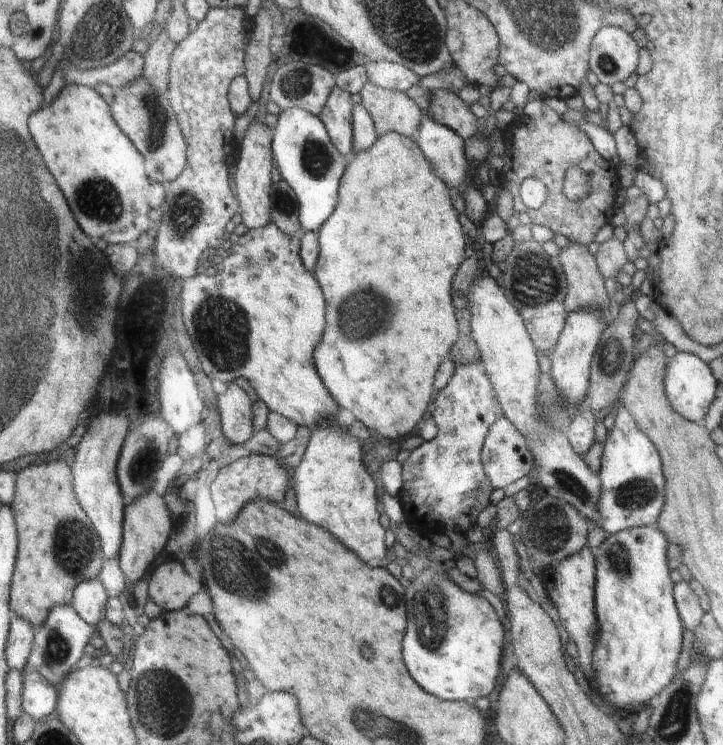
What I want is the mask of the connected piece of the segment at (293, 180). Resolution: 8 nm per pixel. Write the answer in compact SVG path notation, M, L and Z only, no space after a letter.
M292 107L280 111L272 150L276 168L290 185L299 202L299 223L304 230L317 233L330 217L338 202L339 180L349 158L337 151L320 117Z

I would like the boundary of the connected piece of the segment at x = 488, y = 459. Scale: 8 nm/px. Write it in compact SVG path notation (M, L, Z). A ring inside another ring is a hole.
M506 418L495 422L482 448L483 466L495 488L506 488L532 470L525 436Z

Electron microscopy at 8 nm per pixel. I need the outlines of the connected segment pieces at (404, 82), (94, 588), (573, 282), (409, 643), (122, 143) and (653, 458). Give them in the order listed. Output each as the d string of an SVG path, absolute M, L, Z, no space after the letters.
M368 61L365 69L370 82L392 91L405 93L420 80L415 71L390 61Z
M98 578L79 584L73 605L80 616L98 630L101 622L107 618L107 606L111 597L105 582Z
M569 243L558 256L567 271L567 311L569 313L588 306L608 309L609 302L604 290L604 278L597 260L582 243Z
M447 566L437 571L429 567L420 572L406 586L408 590L408 634L404 634L404 662L412 670L412 678L424 686L430 694L444 700L474 700L488 696L496 688L496 678L501 672L502 648L504 648L504 628L496 618L492 604L480 594L463 591L447 577Z
M67 85L52 104L45 105L31 118L33 137L36 138L47 165L52 166L52 174L56 174L64 194L72 202L72 210L76 210L80 226L84 226L83 229L94 239L103 238L110 244L135 244L150 226L148 192L152 179L146 172L146 157L120 128L112 107L104 100L104 96L86 85Z
M617 404L613 411L615 413L615 425L608 432L606 440L603 442L604 450L599 470L601 483L603 484L603 495L597 509L599 518L591 523L591 526L600 526L610 535L620 531L636 529L637 527L657 526L665 506L665 476L659 449L640 430L639 425L624 406Z

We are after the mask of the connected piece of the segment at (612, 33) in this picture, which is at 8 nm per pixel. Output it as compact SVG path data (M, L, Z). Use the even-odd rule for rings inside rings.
M603 26L596 33L596 46L592 46L591 72L598 82L616 86L616 82L628 82L632 74L642 74L640 62L640 38L628 34L620 27Z

